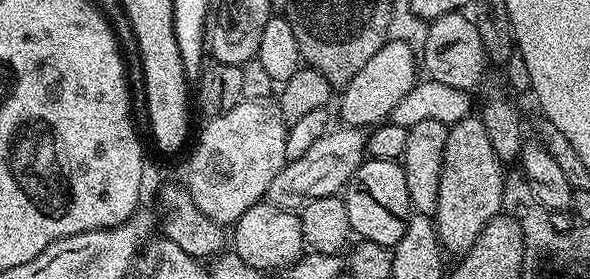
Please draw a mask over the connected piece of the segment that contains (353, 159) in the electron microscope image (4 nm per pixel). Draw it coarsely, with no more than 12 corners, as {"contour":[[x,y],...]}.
{"contour":[[331,128],[287,161],[265,200],[298,211],[341,194],[367,134]]}

